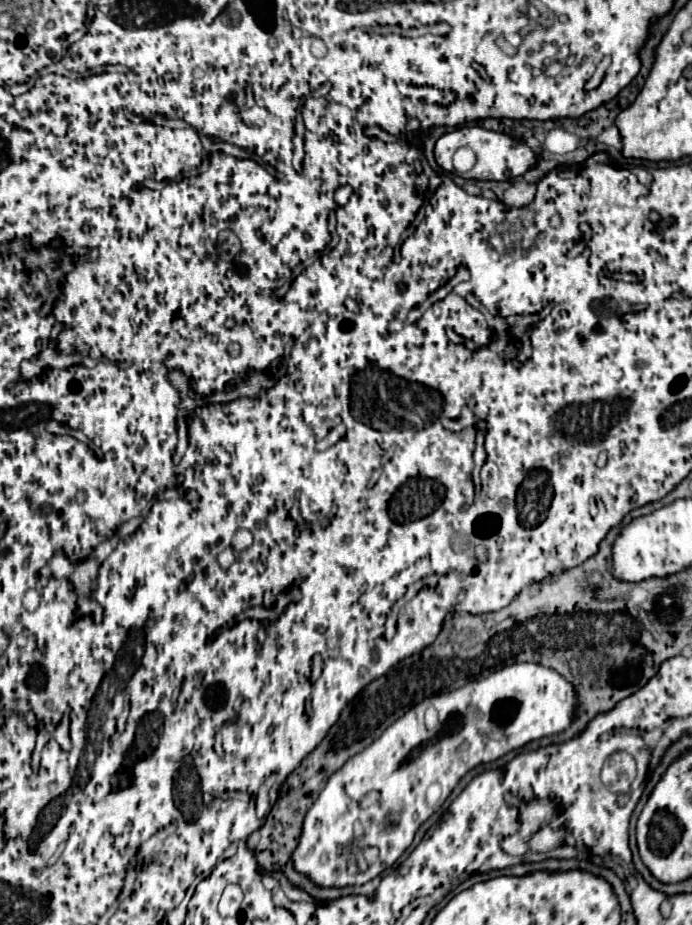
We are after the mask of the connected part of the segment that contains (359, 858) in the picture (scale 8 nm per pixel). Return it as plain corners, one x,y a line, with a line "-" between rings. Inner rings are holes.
511,664
487,678
479,678
477,682
457,688
455,692
419,702
415,708
411,708
411,712
405,712
395,724
391,724
379,740
347,760
347,764
343,764
343,768
327,780
319,798
313,802
305,816
297,850
291,854
293,868
321,888
359,886
373,880
401,858
401,854
411,846
417,828
443,806
451,790
469,770
483,762
493,762
513,750
519,750
531,740
559,734
571,726
573,718
575,688
571,688
571,684
567,684
567,680
559,676
559,672
541,664
-
431,700
439,714
435,728
425,726
425,710
431,706
-
433,782
439,782
441,798
435,806
429,806
427,788
-
367,846
375,846
379,850
379,860
371,866
363,856
363,850

